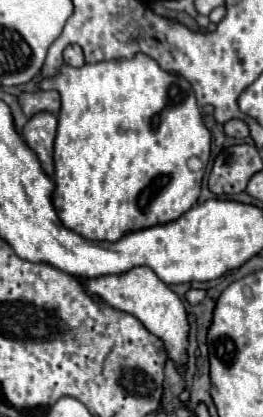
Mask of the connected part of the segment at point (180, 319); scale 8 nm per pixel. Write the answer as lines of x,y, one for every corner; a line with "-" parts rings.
131,268
125,272
125,276
101,276
101,280
85,280
81,278
81,284
85,284
85,292
93,296
95,300
101,300
117,310
129,312
135,318
141,320
141,324
159,336
167,348
167,354
171,360
175,360
179,366
187,360
185,348
187,348
187,334
189,334
189,322
183,308
183,302
179,296
169,290
169,286
163,280
157,280
149,268

